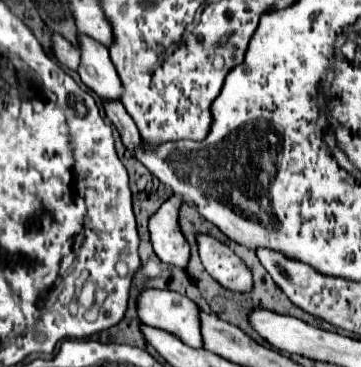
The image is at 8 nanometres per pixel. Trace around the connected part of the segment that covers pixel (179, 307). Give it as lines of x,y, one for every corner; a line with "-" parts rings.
153,289
139,297
137,309
145,325
167,331
189,347
203,347
199,307
189,297
177,295
173,291

